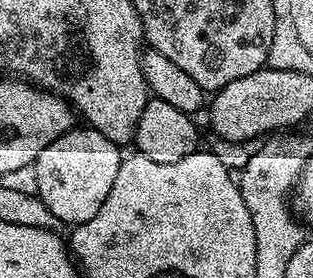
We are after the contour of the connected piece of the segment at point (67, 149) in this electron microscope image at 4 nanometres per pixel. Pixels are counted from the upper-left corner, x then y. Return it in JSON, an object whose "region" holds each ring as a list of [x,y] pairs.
{"region":[[[74,127],[73,131],[55,138],[55,142],[48,144],[43,154],[39,154],[35,165],[39,178],[37,195],[62,225],[76,226],[87,222],[95,218],[99,206],[103,206],[107,199],[122,159],[122,149],[103,138],[96,128]]]}

